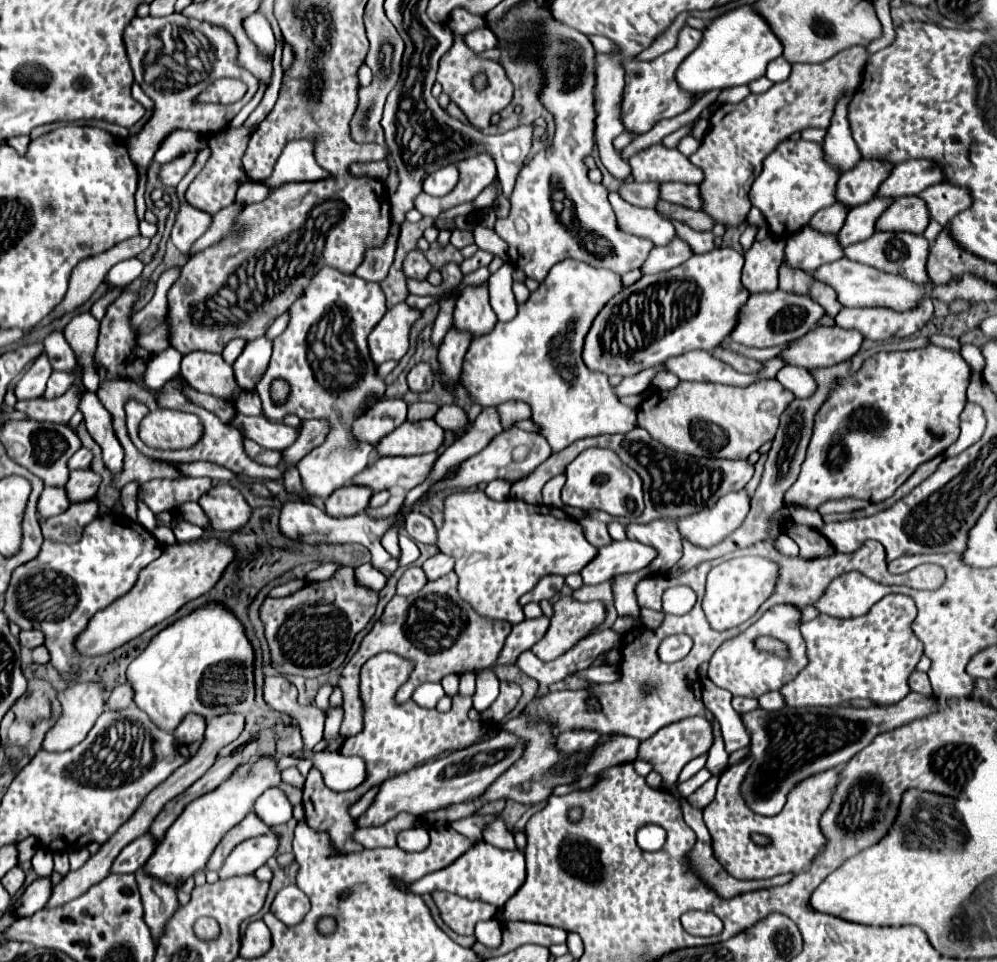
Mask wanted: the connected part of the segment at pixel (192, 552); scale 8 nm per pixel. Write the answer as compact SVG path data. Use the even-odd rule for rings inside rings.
M221 540L177 542L165 546L163 554L147 564L143 572L139 572L139 580L135 582L135 588L127 592L127 596L119 596L115 604L109 604L103 608L103 612L97 612L89 620L83 636L75 640L75 652L79 652L79 656L103 656L133 640L135 636L141 636L145 630L171 618L189 600L209 592L233 558L235 550Z

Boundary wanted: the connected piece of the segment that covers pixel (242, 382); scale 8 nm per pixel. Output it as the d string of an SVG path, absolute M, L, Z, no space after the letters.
M265 336L247 342L243 354L233 364L237 384L243 390L253 390L253 386L265 374L269 358L271 358L271 342Z

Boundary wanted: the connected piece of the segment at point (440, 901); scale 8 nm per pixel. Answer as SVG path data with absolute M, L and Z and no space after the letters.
M433 892L431 898L435 900L443 922L459 936L473 936L477 922L491 920L497 914L497 908L487 902L467 900L449 892Z

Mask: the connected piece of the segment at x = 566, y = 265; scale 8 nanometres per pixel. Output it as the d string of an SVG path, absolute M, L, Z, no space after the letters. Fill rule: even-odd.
M563 260L563 262L555 264L555 266L551 268L551 272L547 274L547 278L539 284L539 288L537 288L535 292L531 292L529 300L519 306L519 312L517 312L517 316L515 316L513 320L509 320L509 322L497 322L489 336L479 336L479 338L471 340L471 346L469 346L469 350L467 350L467 354L465 354L465 360L463 360L463 376L461 376L461 384L463 384L465 390L469 392L469 398L471 398L475 404L479 404L481 408L499 406L499 404L503 404L503 402L507 402L507 400L519 400L519 402L529 404L529 408L531 408L531 412L533 412L531 418L533 418L533 422L537 422L537 424L541 426L541 432L539 432L539 434L547 438L547 442L549 442L551 448L553 448L553 454L559 452L559 450L563 450L563 448L567 448L571 442L575 442L575 440L579 440L579 438L585 438L585 436L631 432L632 429L638 426L637 409L621 404L621 402L617 400L613 388L611 388L609 382L607 382L607 376L605 376L605 374L595 374L595 372L591 372L591 370L583 364L583 356L581 356L581 354L583 354L583 338L587 336L587 332L589 332L589 328L591 328L595 316L597 316L597 314L601 312L601 308L603 308L615 294L619 294L621 290L623 290L621 276L615 274L615 272L607 272L605 268L591 268L591 264L583 264L583 262L579 262L579 260Z

